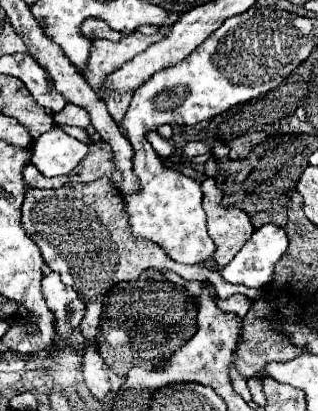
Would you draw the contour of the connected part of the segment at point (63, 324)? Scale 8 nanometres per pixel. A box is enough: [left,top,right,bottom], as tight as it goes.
[41,270,85,340]

